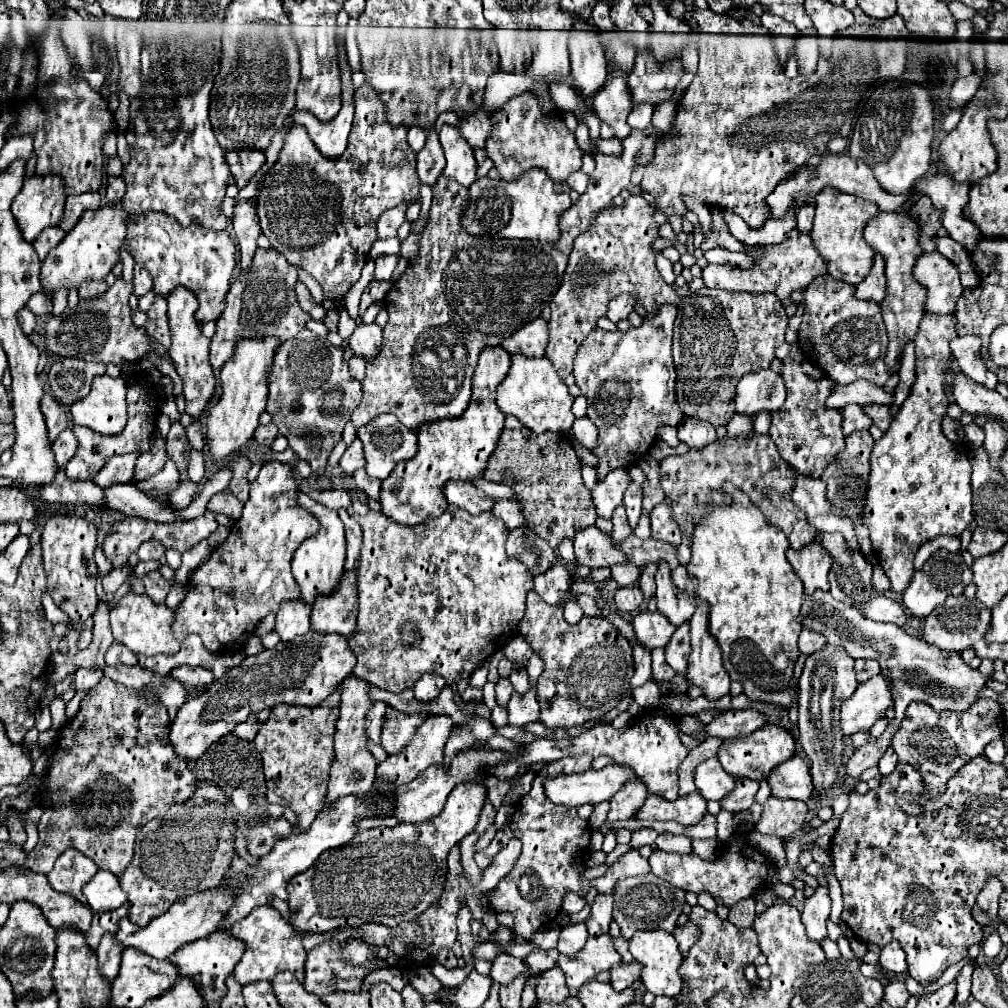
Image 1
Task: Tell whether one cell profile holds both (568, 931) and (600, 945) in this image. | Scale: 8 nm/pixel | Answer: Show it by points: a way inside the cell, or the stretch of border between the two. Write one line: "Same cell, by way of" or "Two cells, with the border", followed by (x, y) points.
Two cells, with the border (560, 953), (565, 956), (575, 957), (582, 951), (590, 935)

